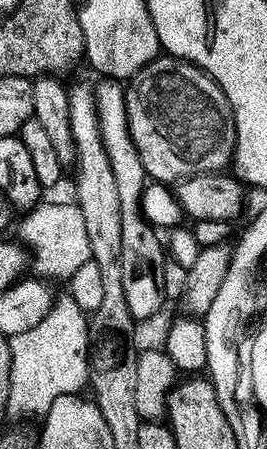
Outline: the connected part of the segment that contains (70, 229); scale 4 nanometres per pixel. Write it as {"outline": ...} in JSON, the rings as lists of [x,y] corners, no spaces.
{"outline":[[[43,201],[28,210],[18,226],[19,241],[29,250],[30,266],[37,277],[67,280],[91,259],[84,217],[77,203]]]}

